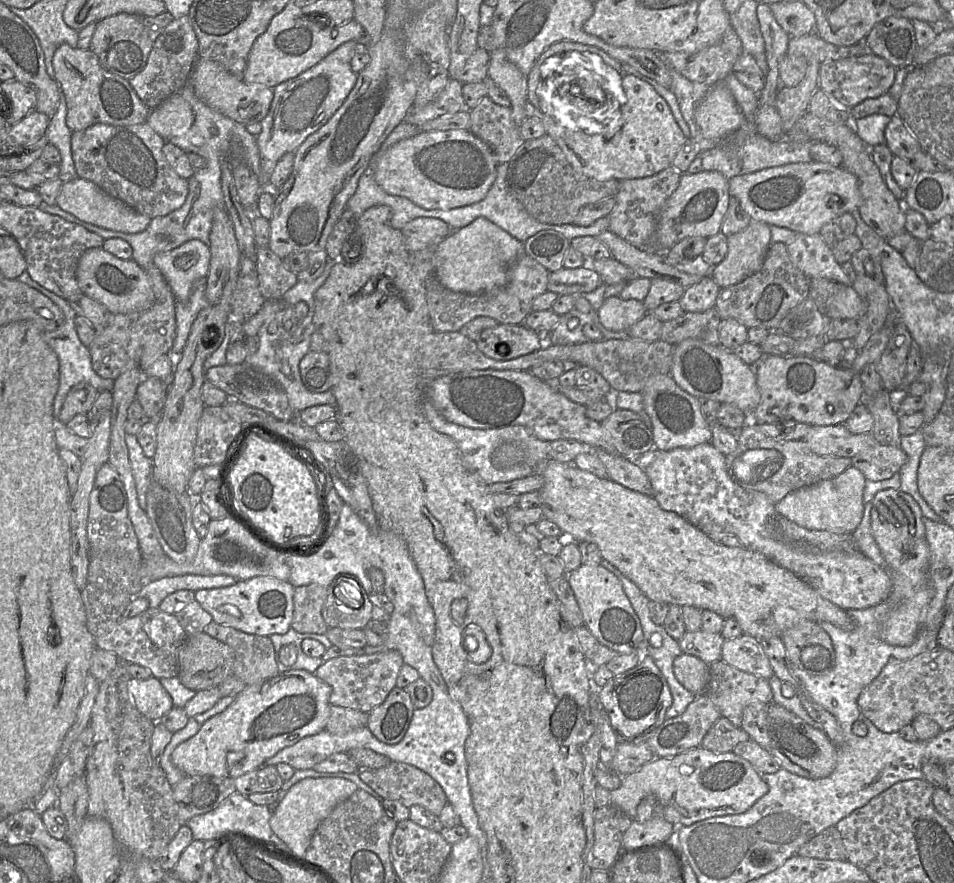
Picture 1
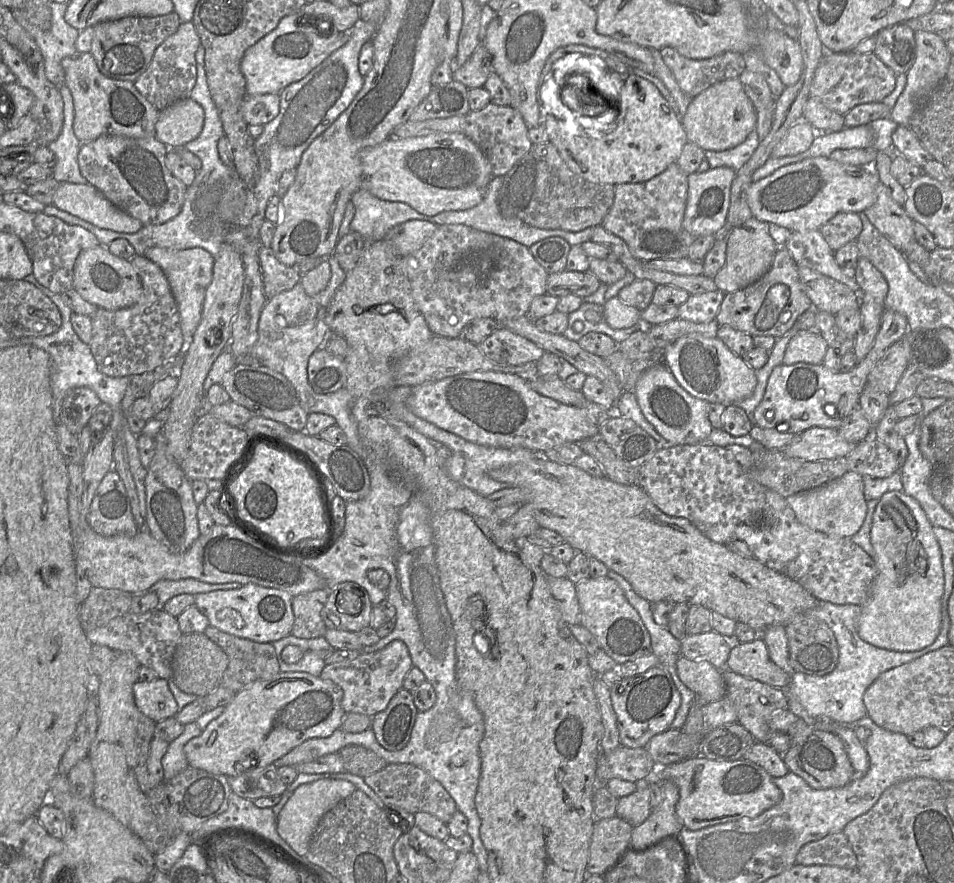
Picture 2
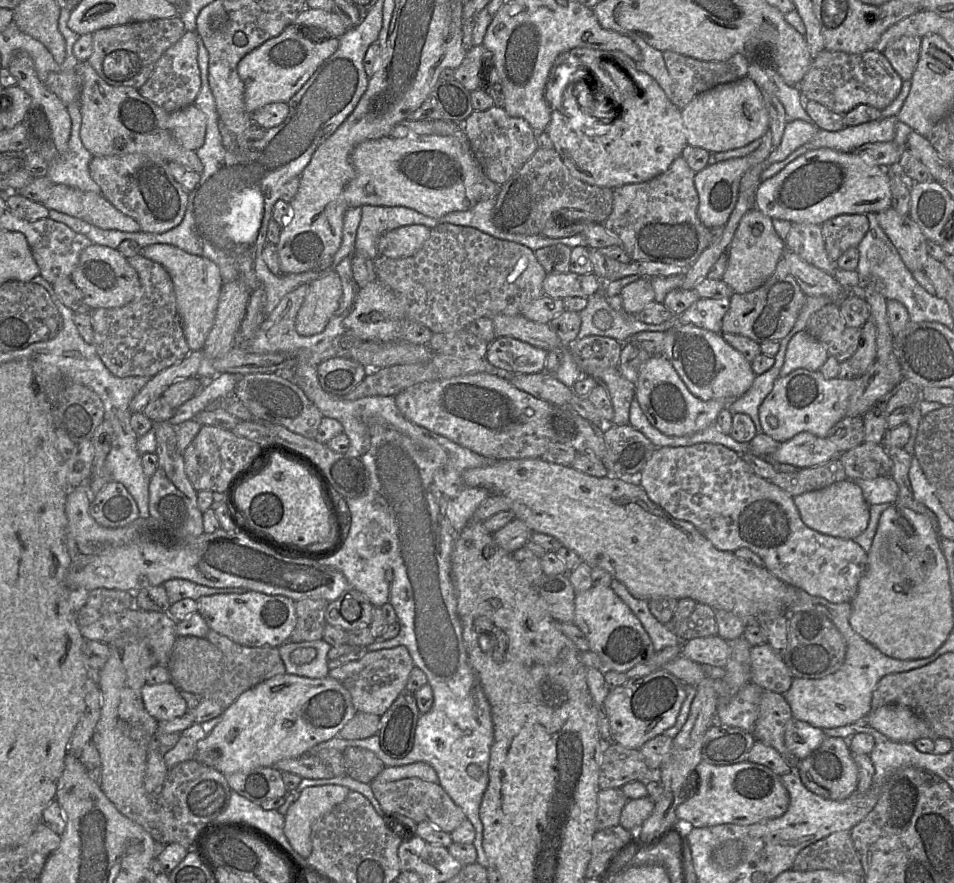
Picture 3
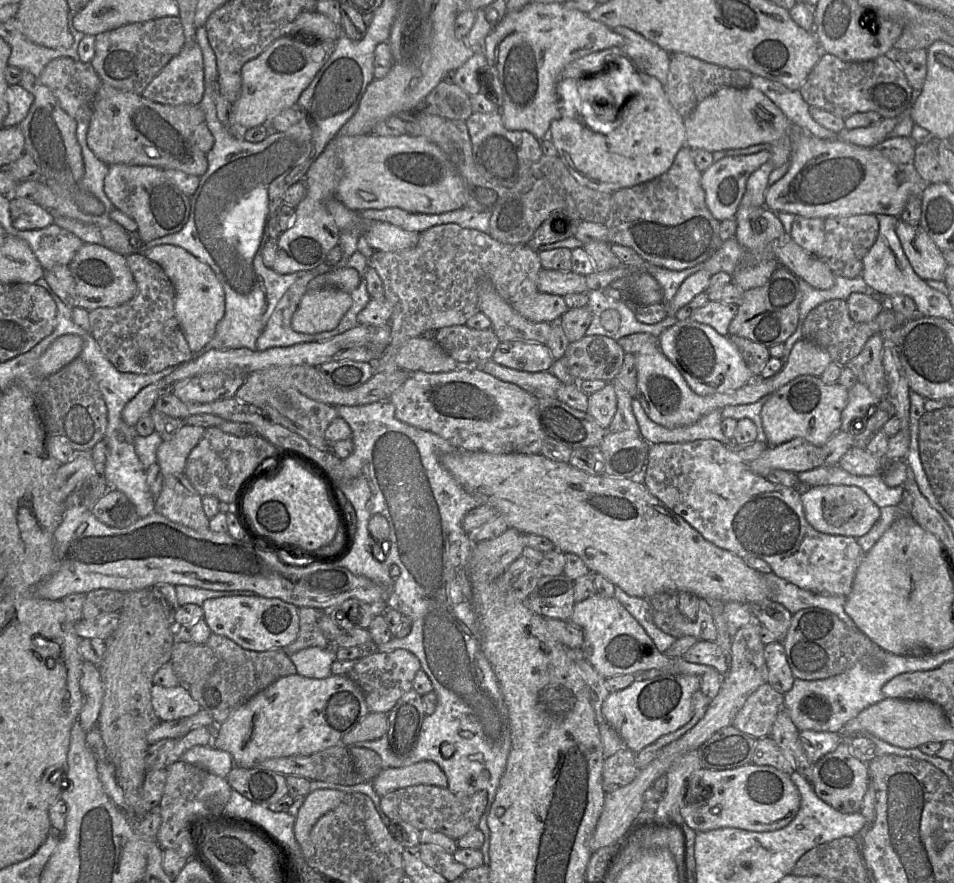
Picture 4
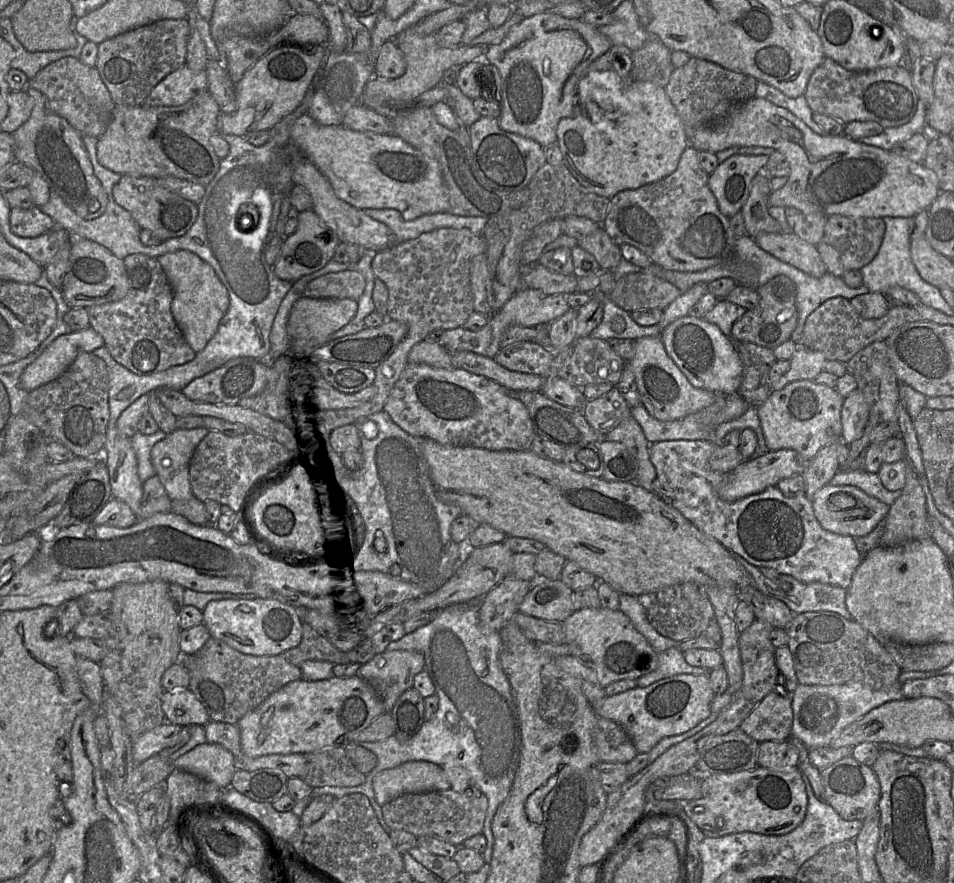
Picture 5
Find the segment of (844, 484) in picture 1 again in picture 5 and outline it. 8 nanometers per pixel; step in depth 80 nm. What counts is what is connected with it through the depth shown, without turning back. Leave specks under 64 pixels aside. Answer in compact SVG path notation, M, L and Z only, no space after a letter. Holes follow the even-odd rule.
M827 484L818 490L813 499L812 506L818 522L827 531L859 538L869 534L890 510L890 506L880 500L869 496L861 489L849 485Z

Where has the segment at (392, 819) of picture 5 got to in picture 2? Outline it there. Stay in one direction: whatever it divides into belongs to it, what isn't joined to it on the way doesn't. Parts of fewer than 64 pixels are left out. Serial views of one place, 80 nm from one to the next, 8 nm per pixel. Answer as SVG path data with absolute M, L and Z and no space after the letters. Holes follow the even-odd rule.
M387 764L383 769L364 777L363 780L389 807L397 807L411 814L426 812L445 824L458 811L455 801L443 786L426 771L412 764Z

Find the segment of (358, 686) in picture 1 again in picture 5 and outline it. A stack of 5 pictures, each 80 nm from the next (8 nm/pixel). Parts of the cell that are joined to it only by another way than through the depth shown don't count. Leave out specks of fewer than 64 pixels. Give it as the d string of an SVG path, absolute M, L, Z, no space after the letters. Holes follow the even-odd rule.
M391 650L377 653L370 661L362 664L357 675L362 677L383 701L386 712L391 712L403 692L413 687L414 677L424 670L425 660L417 651Z

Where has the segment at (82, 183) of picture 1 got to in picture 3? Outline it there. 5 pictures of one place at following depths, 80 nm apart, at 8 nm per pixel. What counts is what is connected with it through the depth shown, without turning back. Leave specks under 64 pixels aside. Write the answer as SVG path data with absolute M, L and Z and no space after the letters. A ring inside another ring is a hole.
M57 184L54 185L51 195L43 204L49 210L80 218L105 230L122 232L141 230L138 222L117 210L101 193Z

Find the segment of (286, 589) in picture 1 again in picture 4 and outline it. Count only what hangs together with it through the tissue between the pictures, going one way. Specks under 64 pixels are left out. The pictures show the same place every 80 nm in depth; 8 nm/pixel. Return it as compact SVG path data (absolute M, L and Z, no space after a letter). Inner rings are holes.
M258 595L212 598L205 600L201 608L203 619L212 633L232 640L245 650L283 649L294 642L299 633L298 608L278 598Z

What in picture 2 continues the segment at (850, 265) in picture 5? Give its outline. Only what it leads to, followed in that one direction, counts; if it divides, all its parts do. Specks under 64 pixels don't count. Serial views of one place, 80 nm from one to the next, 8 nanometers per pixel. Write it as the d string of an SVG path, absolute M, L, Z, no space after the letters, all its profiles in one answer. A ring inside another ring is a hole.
M837 213L819 230L833 252L850 241L857 240L862 231L862 220L858 213Z

